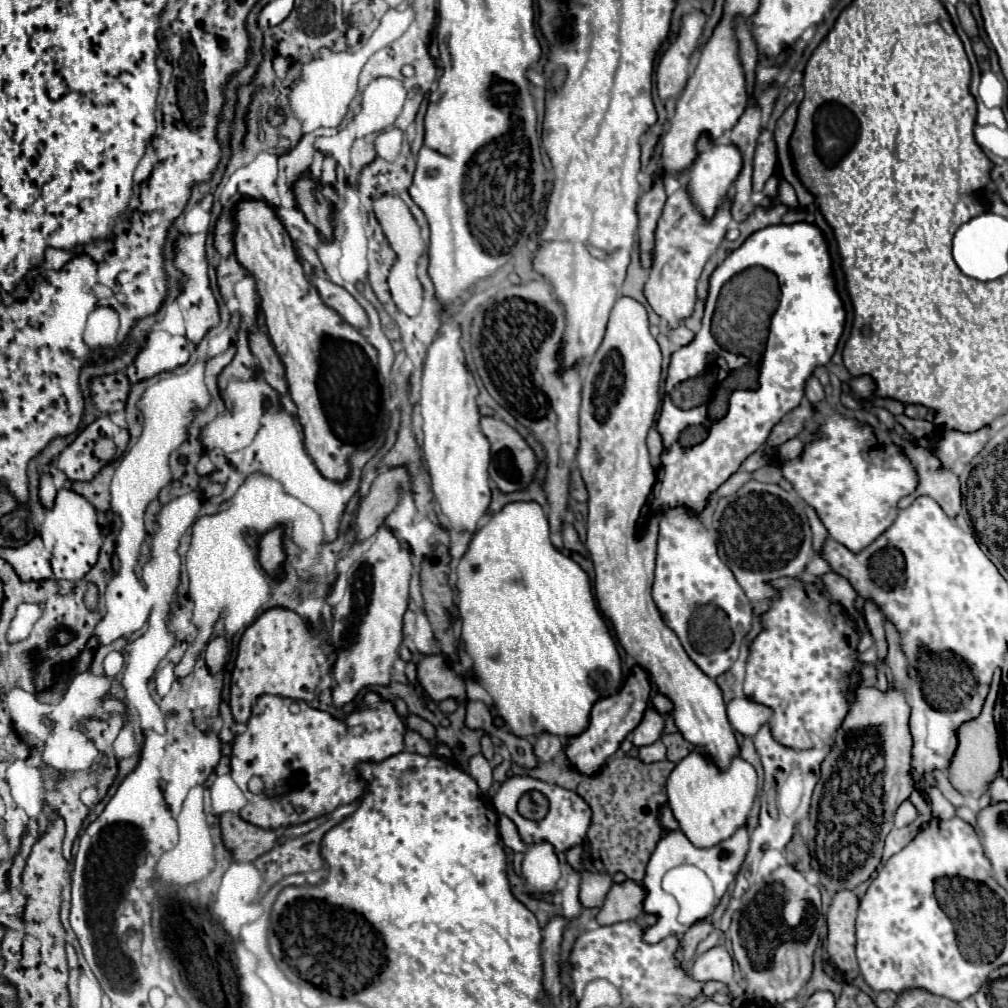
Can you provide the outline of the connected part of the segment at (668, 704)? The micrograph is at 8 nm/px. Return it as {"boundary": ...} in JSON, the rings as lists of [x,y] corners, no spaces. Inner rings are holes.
{"boundary":[[[657,694],[657,696],[653,698],[653,706],[655,706],[655,710],[657,710],[659,714],[673,712],[673,702],[671,702],[667,696],[663,696],[663,694]]]}

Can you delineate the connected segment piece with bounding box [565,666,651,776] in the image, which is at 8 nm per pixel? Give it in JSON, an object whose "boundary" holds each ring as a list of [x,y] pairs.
{"boundary":[[[635,666],[631,670],[631,676],[627,678],[625,686],[615,696],[601,698],[595,702],[595,706],[591,710],[589,726],[581,734],[569,736],[567,744],[565,744],[565,756],[579,774],[595,776],[601,772],[601,768],[607,764],[607,758],[611,754],[615,754],[615,750],[625,740],[625,736],[637,726],[637,722],[641,722],[643,712],[647,708],[647,700],[649,700],[649,690],[651,690],[649,674],[643,668]]]}

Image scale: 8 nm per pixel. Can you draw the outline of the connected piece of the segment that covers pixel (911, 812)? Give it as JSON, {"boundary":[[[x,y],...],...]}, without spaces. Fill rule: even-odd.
{"boundary":[[[905,800],[905,802],[897,808],[897,814],[895,814],[895,826],[897,826],[897,828],[907,826],[907,824],[911,824],[917,816],[919,816],[919,810],[913,806],[911,800]]]}

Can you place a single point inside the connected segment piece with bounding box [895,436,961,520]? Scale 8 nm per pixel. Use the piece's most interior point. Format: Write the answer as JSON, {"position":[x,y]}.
{"position":[936,481]}

